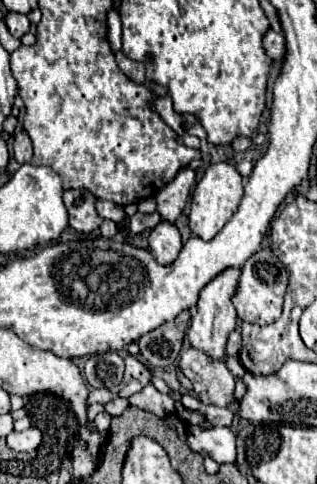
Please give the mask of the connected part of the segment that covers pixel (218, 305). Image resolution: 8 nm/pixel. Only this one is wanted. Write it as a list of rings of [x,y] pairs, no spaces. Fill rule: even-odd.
[[[225,270],[223,274],[219,274],[217,278],[213,278],[199,296],[197,302],[197,314],[193,314],[191,318],[191,326],[187,332],[189,344],[197,350],[201,350],[203,354],[207,354],[209,358],[215,360],[225,360],[227,356],[227,338],[229,334],[235,330],[235,322],[237,322],[237,312],[231,304],[231,294],[235,294],[235,282],[239,280],[239,270]]]

